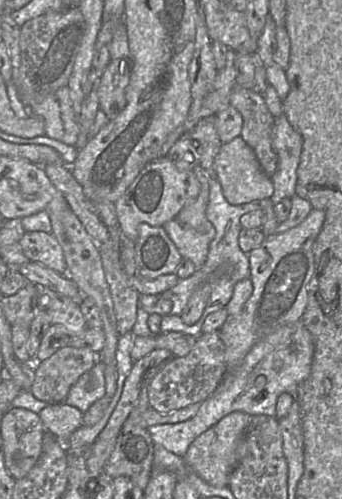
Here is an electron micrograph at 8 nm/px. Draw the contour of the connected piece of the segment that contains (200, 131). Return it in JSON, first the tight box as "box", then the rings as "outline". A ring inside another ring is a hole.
{"box":[190,116,222,176],"outline":[[[215,116],[202,119],[190,132],[190,137],[198,141],[196,148],[200,170],[214,176],[214,161],[222,145],[215,126]]]}

